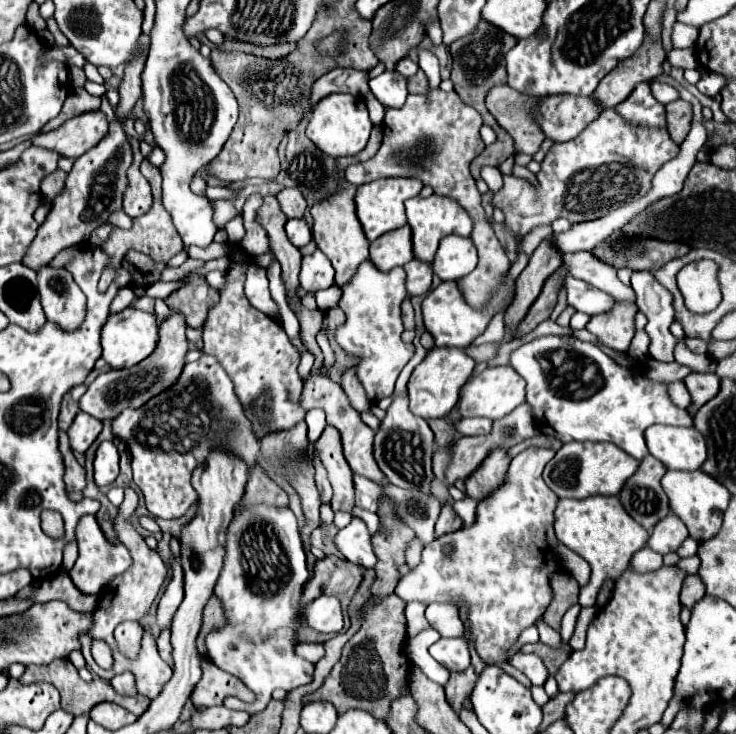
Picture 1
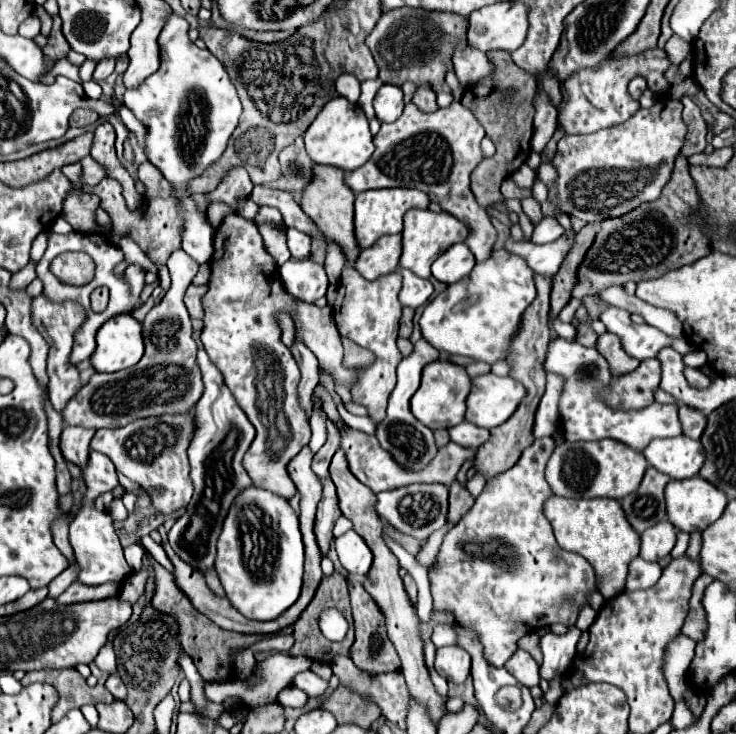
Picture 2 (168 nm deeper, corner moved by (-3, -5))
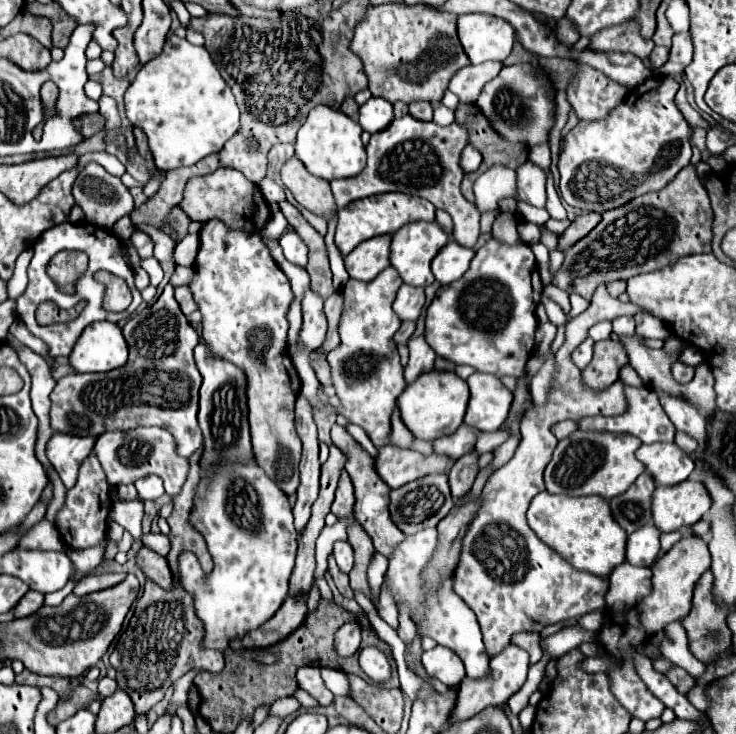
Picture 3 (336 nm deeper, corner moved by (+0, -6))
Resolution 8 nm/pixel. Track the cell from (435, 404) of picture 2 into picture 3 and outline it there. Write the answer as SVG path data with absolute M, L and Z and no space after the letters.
M426 372L418 376L400 396L398 396L398 408L404 424L410 428L410 432L416 438L422 440L436 440L438 436L452 434L458 430L458 426L464 420L464 412L468 406L468 384L456 374L456 372Z

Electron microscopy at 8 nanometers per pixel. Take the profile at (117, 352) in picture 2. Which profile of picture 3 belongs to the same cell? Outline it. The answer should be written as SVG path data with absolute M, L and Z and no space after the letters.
M94 322L90 324L74 352L70 354L70 364L76 372L110 372L124 366L128 360L128 344L122 336L122 328L114 322Z

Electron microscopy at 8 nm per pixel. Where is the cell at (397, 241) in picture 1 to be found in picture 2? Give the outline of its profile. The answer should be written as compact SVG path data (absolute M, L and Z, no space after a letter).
M383 235L379 243L363 249L353 267L369 281L397 269L401 257L401 235Z

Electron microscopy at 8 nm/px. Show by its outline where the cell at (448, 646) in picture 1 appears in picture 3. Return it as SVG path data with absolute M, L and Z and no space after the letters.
M436 646L424 652L422 664L428 668L430 676L438 678L440 682L444 682L450 688L456 688L462 682L462 678L466 676L462 660L444 646Z

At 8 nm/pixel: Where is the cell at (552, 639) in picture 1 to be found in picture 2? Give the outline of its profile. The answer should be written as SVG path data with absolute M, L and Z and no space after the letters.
M569 627L565 635L553 635L547 633L541 637L541 649L545 655L545 661L541 665L541 677L553 679L559 673L567 673L569 665L575 657L575 645L581 637L579 627Z

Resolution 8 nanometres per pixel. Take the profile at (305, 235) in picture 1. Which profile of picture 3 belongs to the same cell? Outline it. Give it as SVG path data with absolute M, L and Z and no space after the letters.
M286 232L282 238L280 238L280 246L284 250L284 256L286 260L298 264L298 266L306 266L306 260L308 260L308 248L306 244L302 242L302 238L296 234L296 232Z

